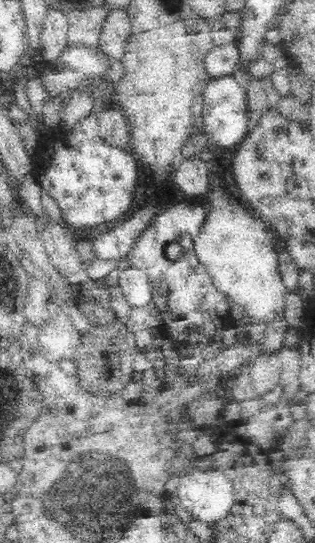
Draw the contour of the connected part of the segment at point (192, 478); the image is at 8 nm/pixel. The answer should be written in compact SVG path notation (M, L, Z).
M197 466L189 467L182 475L175 493L183 510L189 512L193 520L202 523L215 524L229 516L235 505L235 492L232 481L217 468L202 469Z

